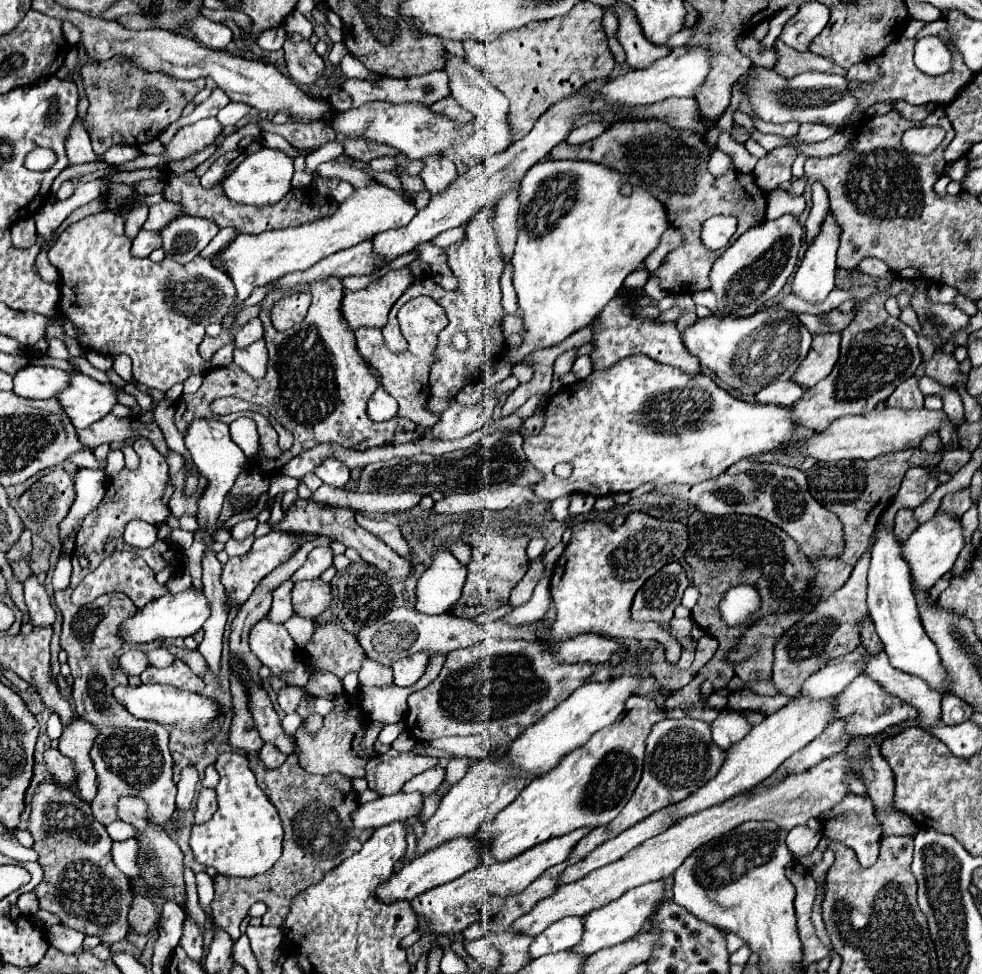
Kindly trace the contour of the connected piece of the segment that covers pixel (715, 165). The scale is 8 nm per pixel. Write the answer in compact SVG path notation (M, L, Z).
M712 150L710 154L710 160L708 160L708 172L714 176L714 178L720 178L724 176L728 170L732 168L732 160L728 154L724 154L722 150Z

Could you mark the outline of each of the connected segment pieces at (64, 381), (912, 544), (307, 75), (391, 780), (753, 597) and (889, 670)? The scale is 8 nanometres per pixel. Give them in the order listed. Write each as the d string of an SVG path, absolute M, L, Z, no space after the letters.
M24 366L14 374L14 392L24 398L44 400L60 394L68 388L70 380L76 376L76 370L62 370L56 366Z
M936 510L936 514L928 522L918 526L918 530L902 544L902 556L910 566L910 572L914 576L916 586L920 590L930 590L942 574L952 570L964 544L966 544L966 538L964 538L962 520L952 512Z
M310 42L284 44L284 56L288 76L298 84L314 84L326 72L324 58L314 52Z
M391 748L387 753L368 760L368 788L378 792L380 796L396 794L410 778L434 768L438 762L440 758L418 756L413 752L399 754Z
M738 584L722 596L718 604L720 618L726 622L726 626L734 628L744 624L748 618L752 618L760 610L760 594L754 584Z
M884 652L868 660L864 674L878 680L878 684L882 684L882 688L888 694L898 696L904 702L912 704L918 710L918 718L916 718L918 724L930 728L942 722L942 708L940 708L942 694L932 690L922 678L894 668Z

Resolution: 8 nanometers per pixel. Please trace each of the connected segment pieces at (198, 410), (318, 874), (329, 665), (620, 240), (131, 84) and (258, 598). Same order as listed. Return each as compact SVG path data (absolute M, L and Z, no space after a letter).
M328 278L320 280L320 284L310 284L308 292L312 294L312 304L306 314L306 318L284 332L278 332L272 324L264 324L266 330L266 346L270 352L268 362L268 374L262 380L250 378L244 370L240 372L216 372L216 380L220 384L202 384L198 392L184 394L176 402L174 412L174 424L178 432L184 436L188 432L188 426L196 418L208 416L208 406L214 398L220 396L234 396L240 400L246 400L250 404L258 404L268 408L268 412L294 434L294 446L284 452L280 458L272 458L274 450L278 448L278 434L274 432L272 424L259 413L244 411L230 415L219 416L218 420L231 424L239 417L251 417L256 422L258 436L260 436L260 448L256 454L256 462L266 476L274 476L282 470L282 466L298 456L300 452L306 452L322 442L334 442L346 448L354 450L366 450L372 446L392 444L392 442L414 442L424 436L424 428L418 424L412 424L404 418L392 418L390 422L372 422L366 414L366 404L370 396L374 394L378 382L362 362L354 332L344 324L344 318L340 316L340 300L342 300L342 280L340 278Z
M232 676L232 702L234 702L234 720L230 728L230 744L234 748L244 748L250 758L250 770L254 772L258 786L264 790L268 800L276 806L282 826L284 826L284 850L278 862L264 874L252 876L252 878L236 878L236 876L214 876L214 890L216 896L212 900L212 912L218 926L222 926L232 940L238 940L240 934L240 922L248 916L248 910L256 902L266 902L268 912L264 914L264 926L278 926L282 928L292 898L300 892L304 892L308 886L314 886L324 878L326 872L342 864L346 858L356 854L366 836L372 834L372 830L356 832L350 822L350 814L358 808L358 796L352 790L350 778L340 774L328 774L328 776L314 776L308 774L300 764L295 753L290 754L284 764L274 770L266 770L258 760L256 752L262 748L262 740L256 732L256 726L252 724L252 716L246 706L246 692L242 682Z
M320 624L314 630L312 642L302 652L316 658L326 672L338 678L344 678L348 672L358 672L366 658L358 640L336 624Z
M546 160L534 164L534 168L522 178L518 194L518 240L512 266L526 336L520 348L508 352L508 364L514 366L532 350L558 344L572 332L592 324L608 300L618 294L624 278L658 248L660 236L670 228L666 208L642 186L634 186L630 196L622 196L620 188L626 184L626 178L624 172L614 172L604 164L574 160Z
M116 56L106 62L86 64L82 70L82 80L86 96L90 100L88 116L84 122L92 126L90 138L96 154L104 154L116 144L138 146L156 138L166 126L176 122L184 106L206 86L204 80L176 80L164 74L150 74L122 56Z
M316 536L314 540L310 540L308 544L302 544L300 546L300 552L296 552L296 556L292 556L292 560L288 560L288 564L280 564L280 568L276 568L276 572L270 572L264 580L260 580L260 584L254 588L254 592L252 592L252 596L242 604L242 608L240 608L240 612L236 614L236 618L234 618L234 622L232 622L232 634L230 634L230 652L232 654L236 654L236 656L240 656L240 658L244 658L244 662L250 666L250 672L252 672L252 678L260 684L260 678L258 678L258 668L260 668L260 662L256 660L256 656L252 656L252 652L250 652L250 648L248 648L248 636L250 636L250 630L254 628L254 624L256 622L260 622L268 612L270 612L270 606L272 606L272 590L276 590L282 582L286 582L290 576L292 576L292 572L296 572L304 562L306 562L306 556L314 550L314 548L318 548L318 546L330 546L330 538L328 536Z

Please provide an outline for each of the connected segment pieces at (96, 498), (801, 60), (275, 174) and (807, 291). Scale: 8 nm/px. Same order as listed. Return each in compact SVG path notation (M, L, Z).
M80 468L80 472L76 474L76 500L66 516L66 520L60 522L58 526L58 536L60 542L66 544L70 534L78 528L78 524L84 520L84 516L88 516L88 512L92 512L100 500L104 498L106 492L106 476L104 470L88 470L88 468Z
M776 40L774 44L776 50L776 64L774 70L780 76L792 78L802 72L828 72L828 74L846 74L844 68L832 64L832 60L816 56L812 52L796 52L794 48L786 46L782 40Z
M262 148L250 156L246 156L246 160L240 162L240 166L228 178L224 178L222 190L224 190L226 198L230 198L232 202L238 202L238 204L254 204L254 206L276 204L290 192L292 174L294 174L294 166L292 166L290 156L286 156L284 152L274 150L274 148Z
M828 212L818 236L808 246L792 282L792 292L806 302L822 302L834 288L836 250L840 246L842 228L836 216Z

